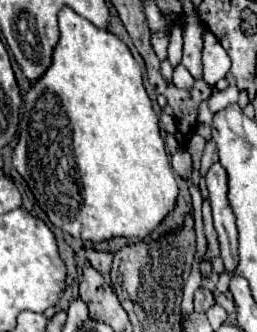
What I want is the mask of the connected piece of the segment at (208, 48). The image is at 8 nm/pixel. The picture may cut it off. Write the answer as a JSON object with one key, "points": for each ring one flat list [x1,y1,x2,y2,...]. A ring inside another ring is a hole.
{"points":[[205,30,203,34,203,80,215,88,215,84,229,72,231,60,219,40]]}

